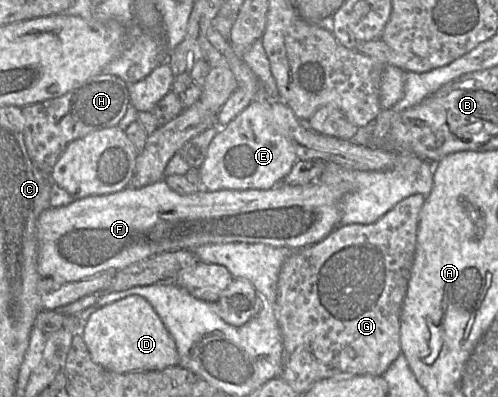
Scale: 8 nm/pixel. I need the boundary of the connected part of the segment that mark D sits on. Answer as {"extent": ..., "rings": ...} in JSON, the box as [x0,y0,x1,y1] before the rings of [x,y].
{"extent":[80,295,179,372],"rings":[[[139,295],[99,308],[83,324],[80,332],[93,361],[112,372],[161,370],[179,363],[174,339],[150,303]]]}

